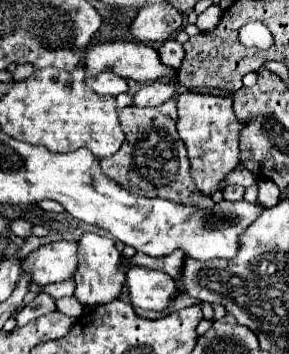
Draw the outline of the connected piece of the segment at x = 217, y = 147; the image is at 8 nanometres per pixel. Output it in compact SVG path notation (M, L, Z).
M183 92L177 98L177 132L181 136L181 140L185 142L187 154L189 154L189 162L191 162L191 178L197 186L197 190L205 196L215 194L217 190L221 190L221 184L225 182L225 176L229 172L233 172L239 164L239 130L241 130L241 122L235 118L233 108L231 108L233 100L231 98L223 98L223 96L209 96L209 94L193 94L193 92Z

